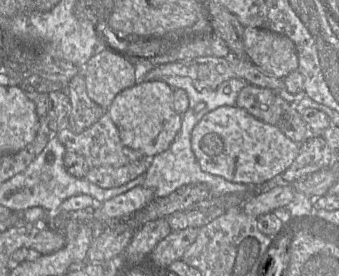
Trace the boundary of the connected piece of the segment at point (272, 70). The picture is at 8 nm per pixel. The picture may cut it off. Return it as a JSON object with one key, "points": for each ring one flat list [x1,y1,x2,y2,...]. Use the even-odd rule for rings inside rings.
{"points":[[255,27,244,28,244,48,249,59,261,71,283,79,298,69,294,43,286,36]]}

